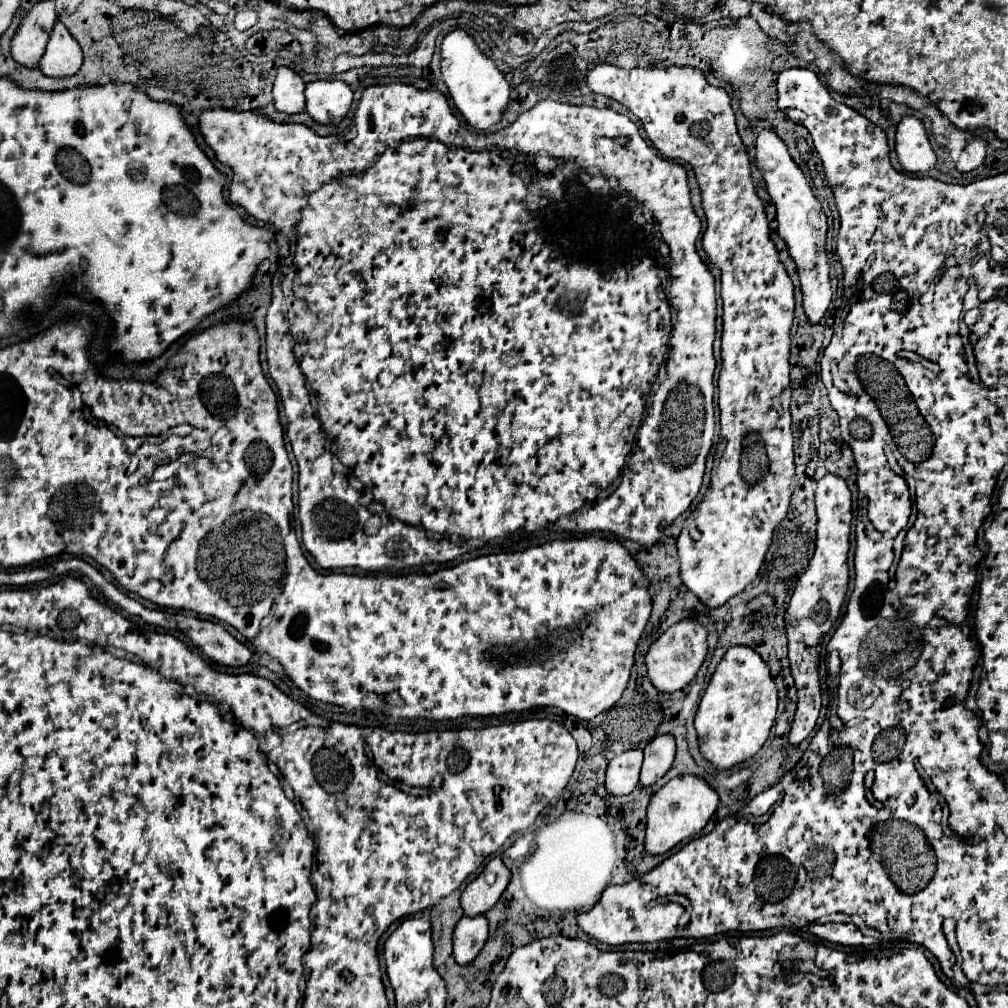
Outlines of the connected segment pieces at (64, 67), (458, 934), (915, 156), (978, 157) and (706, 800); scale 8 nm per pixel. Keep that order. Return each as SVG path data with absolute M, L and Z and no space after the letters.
M58 21L54 33L48 41L46 53L40 61L40 71L46 77L70 77L76 75L82 67L82 49L70 31Z
M486 915L462 917L454 929L454 959L460 965L470 965L482 951L488 939Z
M904 117L896 131L896 153L908 173L924 173L936 167L928 133L920 119Z
M972 139L966 149L962 151L958 163L956 163L956 169L962 171L962 173L968 173L968 171L974 171L976 167L982 165L986 157L986 141L984 139Z
M678 775L670 779L660 791L654 793L648 805L646 823L646 851L660 855L676 847L678 843L700 833L720 803L718 793L698 775Z

